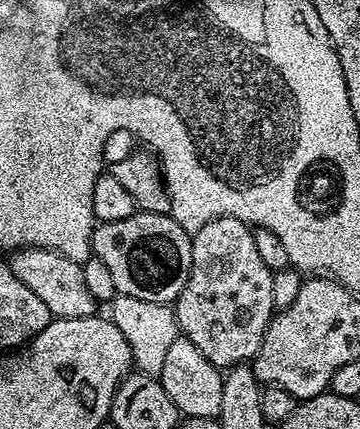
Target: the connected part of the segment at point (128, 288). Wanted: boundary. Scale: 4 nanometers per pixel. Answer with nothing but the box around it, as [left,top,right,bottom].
[93,211,192,304]

